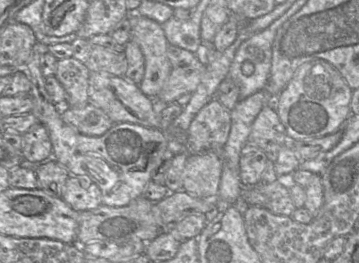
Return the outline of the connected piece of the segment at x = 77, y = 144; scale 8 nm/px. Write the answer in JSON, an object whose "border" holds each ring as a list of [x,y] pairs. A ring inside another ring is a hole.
{"border":[[[38,48],[23,67],[31,83],[32,112],[43,124],[52,143],[52,159],[63,166],[70,175],[87,178],[101,191],[103,206],[125,206],[142,197],[145,187],[154,180],[154,175],[170,153],[169,137],[161,130],[133,123],[116,123],[101,136],[81,134],[68,125],[61,116],[61,107],[54,104],[45,89],[45,78],[38,63],[38,54],[46,51]]]}

